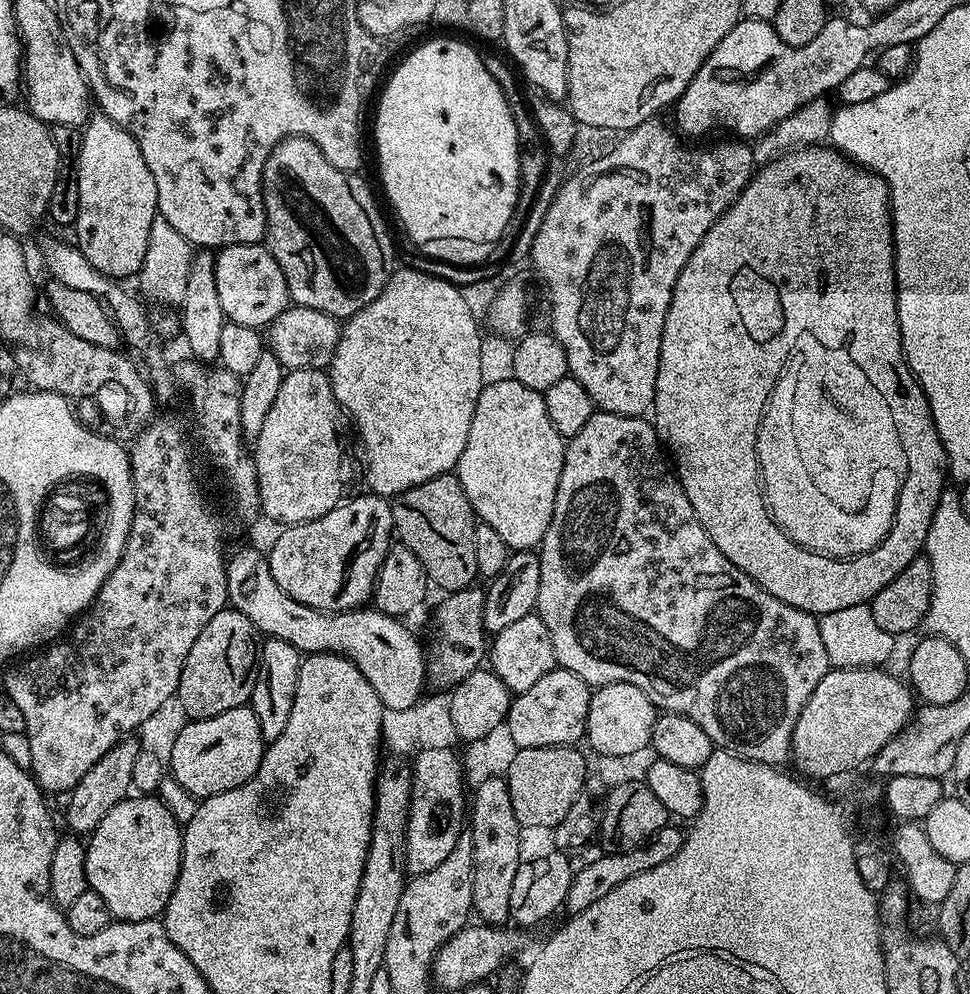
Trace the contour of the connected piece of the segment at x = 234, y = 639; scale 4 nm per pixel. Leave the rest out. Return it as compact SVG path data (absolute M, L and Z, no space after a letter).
M225 606L210 618L210 622L206 622L202 634L198 634L194 646L190 646L190 654L186 654L182 678L176 687L176 696L185 717L205 720L226 714L226 710L245 707L251 701L259 665L260 644L255 626L246 614Z

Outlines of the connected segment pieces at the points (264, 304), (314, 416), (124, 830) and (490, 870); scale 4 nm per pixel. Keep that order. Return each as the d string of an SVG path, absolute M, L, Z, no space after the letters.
M263 243L231 244L219 249L215 257L218 299L225 321L264 330L289 307L290 297L282 266L278 266L272 251Z
M293 368L285 371L282 386L278 386L278 398L262 422L262 430L254 437L256 449L250 455L256 467L260 500L259 511L274 519L281 526L301 524L322 518L336 505L336 492L340 492L340 476L336 476L336 436L332 436L332 403L335 402L332 383L322 368Z
M132 794L90 833L86 840L86 878L91 891L98 893L110 906L110 914L117 921L154 920L163 913L170 902L170 894L174 894L174 886L178 882L180 863L184 857L184 834L182 825L166 808L156 794Z
M491 776L475 785L474 798L468 810L468 829L472 834L474 852L472 898L473 911L483 923L505 925L510 918L509 906L514 875L522 863L520 835L522 829L514 816L510 792L505 777Z

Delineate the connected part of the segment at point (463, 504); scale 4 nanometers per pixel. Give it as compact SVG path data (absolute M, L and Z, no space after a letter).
M455 474L430 478L410 490L400 492L391 501L392 527L399 543L404 544L422 562L429 581L445 593L461 592L478 580L478 562L474 558L474 530L478 523Z

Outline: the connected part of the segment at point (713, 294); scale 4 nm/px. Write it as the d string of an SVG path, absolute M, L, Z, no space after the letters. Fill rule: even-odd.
M831 146L798 148L796 151L785 152L783 156L763 165L748 181L739 198L722 213L714 226L710 226L702 242L698 242L694 254L690 254L686 266L682 266L678 282L674 286L670 310L666 310L666 322L662 326L662 350L658 358L658 378L654 386L654 402L650 416L661 445L670 453L674 475L680 481L686 498L690 498L690 506L694 506L694 514L698 514L698 522L702 522L706 534L710 534L714 546L718 546L718 550L722 550L722 554L726 554L726 558L730 558L730 562L734 562L734 566L738 566L738 570L745 572L762 590L774 594L774 598L803 612L823 614L834 610L846 610L846 606L871 602L882 590L882 586L898 578L898 574L902 574L902 570L906 570L906 566L910 566L910 562L914 562L914 558L923 553L926 534L930 530L938 498L946 487L944 476L946 480L948 456L944 453L944 447L938 438L938 430L934 426L934 418L930 414L930 406L926 402L920 383L916 381L916 376L908 369L908 364L904 360L896 305L895 259L896 251L892 245L892 206L885 180L877 172L869 172L867 168L853 164L844 153L836 151ZM756 324L760 324L760 332L764 332L764 324L772 324L772 328L788 328L792 336L796 336L796 332L800 332L804 324L832 324L832 344L836 344L836 348L848 348L848 352L856 356L856 364L860 364L860 368L864 368L864 372L872 376L872 384L876 384L876 388L884 392L884 400L892 400L892 412L896 412L896 420L904 420L904 448L908 448L908 464L912 464L912 476L908 476L908 488L904 488L904 524L896 524L892 540L888 540L888 544L884 544L880 552L872 552L872 556L864 556L864 560L852 560L852 564L832 564L832 560L808 556L808 552L792 548L792 544L788 544L788 540L784 540L784 536L780 536L780 532L776 532L776 528L768 524L768 516L764 516L764 508L760 508L760 496L748 496L748 480L752 480L752 476L748 476L748 464L752 464L752 456L748 456L748 452L752 452L752 448L748 448L748 436L752 436L752 428L756 428L756 408L764 404L764 380L756 384Z

